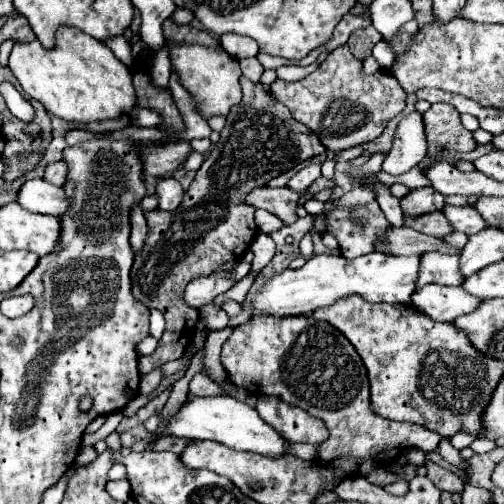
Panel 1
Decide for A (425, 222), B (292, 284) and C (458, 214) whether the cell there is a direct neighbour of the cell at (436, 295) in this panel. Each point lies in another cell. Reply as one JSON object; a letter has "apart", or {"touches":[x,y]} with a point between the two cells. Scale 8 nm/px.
{"A":"apart","B":{"touches":[411,296]},"C":"apart"}

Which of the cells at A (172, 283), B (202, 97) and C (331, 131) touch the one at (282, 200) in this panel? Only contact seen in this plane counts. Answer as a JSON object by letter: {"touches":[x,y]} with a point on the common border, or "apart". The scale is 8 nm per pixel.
{"A":{"touches":[255,188]},"B":"apart","C":"apart"}

